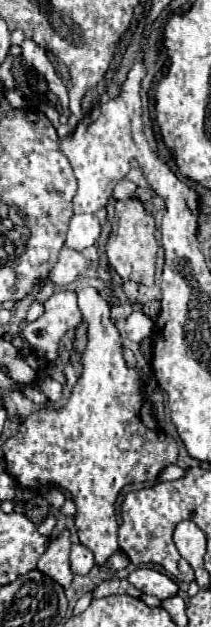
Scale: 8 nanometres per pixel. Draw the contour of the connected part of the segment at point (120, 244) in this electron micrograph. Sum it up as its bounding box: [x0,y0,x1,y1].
[107,198,157,284]

